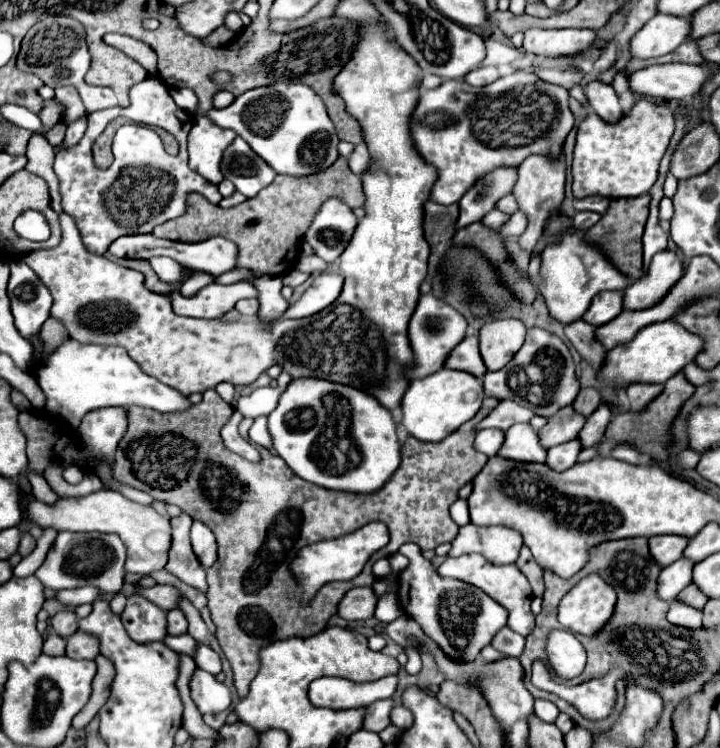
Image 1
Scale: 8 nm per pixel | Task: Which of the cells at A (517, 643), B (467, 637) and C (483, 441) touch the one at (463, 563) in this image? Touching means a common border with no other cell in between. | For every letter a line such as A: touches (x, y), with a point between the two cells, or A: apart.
A: touches (515, 631)
B: touches (478, 589)
C: apart

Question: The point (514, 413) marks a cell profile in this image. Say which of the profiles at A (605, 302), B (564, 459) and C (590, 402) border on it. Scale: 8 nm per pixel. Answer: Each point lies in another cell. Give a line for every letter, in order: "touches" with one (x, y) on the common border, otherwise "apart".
A: apart
B: apart
C: apart

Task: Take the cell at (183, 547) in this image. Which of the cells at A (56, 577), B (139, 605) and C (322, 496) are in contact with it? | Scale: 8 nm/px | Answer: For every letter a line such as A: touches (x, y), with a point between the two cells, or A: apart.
A: apart
B: apart
C: touches (206, 581)

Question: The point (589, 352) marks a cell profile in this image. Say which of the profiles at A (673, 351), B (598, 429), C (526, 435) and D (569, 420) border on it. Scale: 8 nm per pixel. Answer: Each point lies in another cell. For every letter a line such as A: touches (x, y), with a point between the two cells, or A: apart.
A: touches (604, 362)
B: apart
C: apart
D: apart

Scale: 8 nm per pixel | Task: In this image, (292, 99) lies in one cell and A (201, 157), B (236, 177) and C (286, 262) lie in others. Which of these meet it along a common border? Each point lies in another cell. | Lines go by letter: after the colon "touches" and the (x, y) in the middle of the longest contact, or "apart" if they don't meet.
A: touches (221, 126)
B: touches (257, 154)
C: touches (292, 175)

